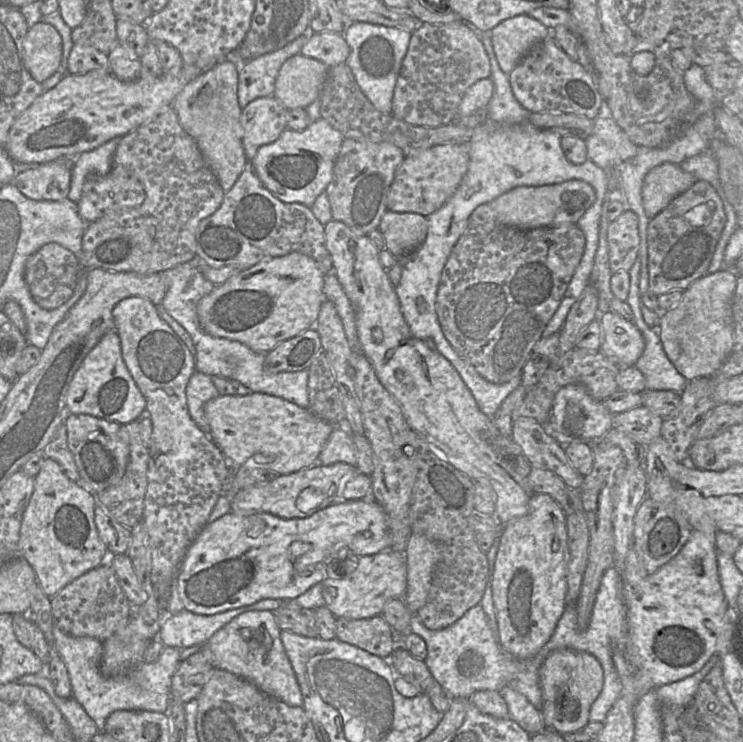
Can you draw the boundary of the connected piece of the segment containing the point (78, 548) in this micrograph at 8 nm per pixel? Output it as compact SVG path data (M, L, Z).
M42 458L39 465L39 472L33 478L34 488L33 493L29 499L27 507L23 513L21 527L20 527L20 537L18 543L19 557L24 559L33 569L37 583L42 589L43 593L48 597L52 598L55 596L62 588L71 583L76 578L80 577L84 573L97 568L104 563L106 563L106 558L109 556L108 549L105 544L100 540L95 523L94 523L94 509L96 504L101 505L96 500L95 494L86 491L76 482L70 481L62 472L60 466L51 459Z

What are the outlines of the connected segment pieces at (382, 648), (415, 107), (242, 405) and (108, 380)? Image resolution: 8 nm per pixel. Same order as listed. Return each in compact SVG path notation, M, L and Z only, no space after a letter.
M378 615L367 619L336 618L336 638L383 659L389 659L396 648L403 647L405 636L394 631L390 624L381 615Z
M464 21L420 23L411 33L394 87L391 114L416 126L437 127L456 121L466 90L478 80L490 78L489 56L480 33Z
M255 392L246 396L218 395L205 403L204 412L209 423L209 437L221 449L231 468L245 464L256 453L267 453L273 456L270 463L257 464L252 461L252 466L272 470L278 475L295 473L316 464L335 428L333 424L315 416L309 409L301 408L280 397Z
M112 331L86 355L75 372L66 395L67 414L86 414L125 425L146 415L146 400L122 358L121 343Z

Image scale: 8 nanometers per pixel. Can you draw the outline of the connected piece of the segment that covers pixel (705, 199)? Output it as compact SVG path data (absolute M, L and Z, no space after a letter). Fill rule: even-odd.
M704 180L695 182L651 218L647 230L649 291L656 296L672 290L685 291L693 282L707 275L725 223L723 201L715 188Z

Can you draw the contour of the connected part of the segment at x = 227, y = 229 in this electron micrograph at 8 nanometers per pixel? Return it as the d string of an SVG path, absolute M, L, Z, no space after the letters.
M247 160L243 168L242 173L236 180L235 184L230 190L224 193L223 200L219 208L208 217L202 219L199 222L197 232L196 232L196 255L197 258L204 264L212 268L222 268L224 266L235 266L239 269L246 270L260 261L270 258L270 257L279 257L287 255L291 252L299 252L306 256L312 258L321 268L321 270L326 274L333 273L332 258L325 245L325 230L324 225L319 222L316 217L313 215L311 209L301 203L284 203L277 199L268 189L266 189L258 178L251 160Z

